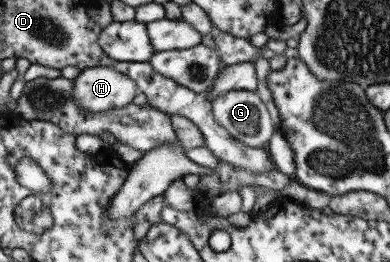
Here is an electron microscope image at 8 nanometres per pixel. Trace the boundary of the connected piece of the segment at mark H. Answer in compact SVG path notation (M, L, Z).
M113 67L83 69L74 80L75 102L91 114L128 106L138 92L135 81Z

